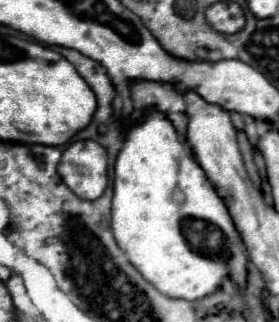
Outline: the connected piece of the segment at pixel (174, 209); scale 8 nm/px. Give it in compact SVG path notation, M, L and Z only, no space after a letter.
M145 113L139 117L139 123L129 129L115 163L113 187L115 193L111 229L115 241L125 251L131 265L163 295L195 301L211 295L221 285L225 275L233 277L241 285L245 283L249 259L243 253L243 245L231 221L231 215L217 195L215 187L205 177L205 171L199 167L197 159L185 145L183 135L175 131L165 113Z

